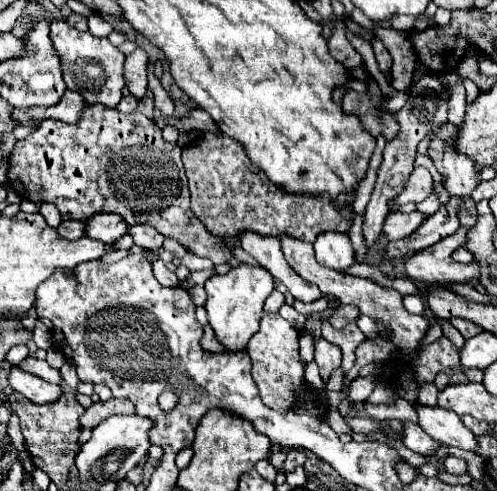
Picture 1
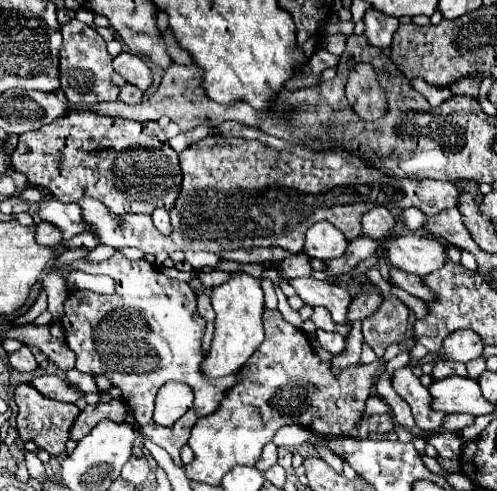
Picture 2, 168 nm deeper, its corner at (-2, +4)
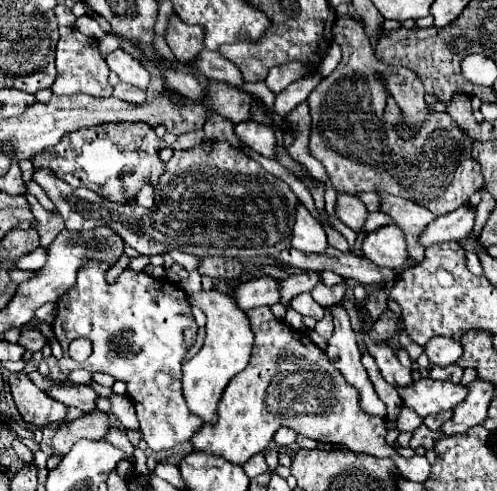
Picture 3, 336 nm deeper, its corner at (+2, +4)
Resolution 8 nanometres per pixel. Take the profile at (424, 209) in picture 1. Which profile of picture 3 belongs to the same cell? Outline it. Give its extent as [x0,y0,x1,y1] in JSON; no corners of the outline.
[362,212,392,232]

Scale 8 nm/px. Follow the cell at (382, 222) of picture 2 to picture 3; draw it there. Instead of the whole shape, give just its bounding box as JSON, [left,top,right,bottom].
[336,194,368,232]

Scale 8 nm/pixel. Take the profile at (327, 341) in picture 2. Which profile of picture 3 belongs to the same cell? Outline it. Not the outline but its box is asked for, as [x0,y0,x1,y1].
[316,310,334,340]

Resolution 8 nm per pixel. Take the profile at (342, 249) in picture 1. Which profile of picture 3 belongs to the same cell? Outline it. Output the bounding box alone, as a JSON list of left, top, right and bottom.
[292,204,328,254]

